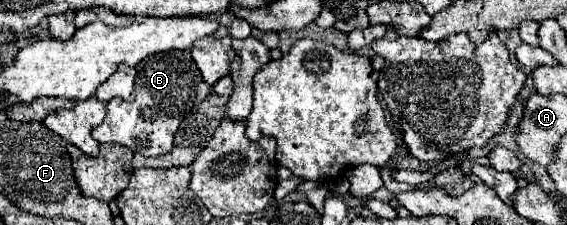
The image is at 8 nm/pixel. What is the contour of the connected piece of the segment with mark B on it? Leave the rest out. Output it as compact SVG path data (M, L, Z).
M173 50L153 54L141 60L135 70L135 100L125 102L121 98L113 98L107 104L105 120L97 128L93 128L93 138L97 142L117 142L131 148L133 152L157 158L173 150L173 136L181 120L187 112L193 110L193 106L197 106L201 100L205 100L207 94L211 94L211 86L201 80L201 72L189 52Z

